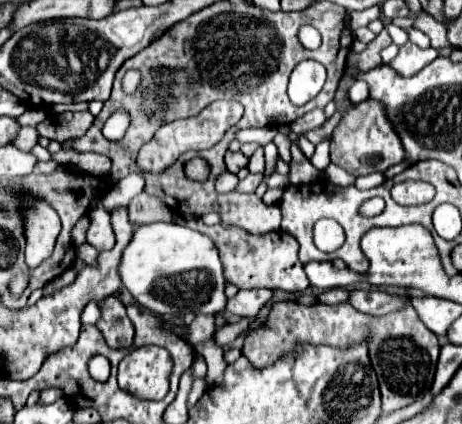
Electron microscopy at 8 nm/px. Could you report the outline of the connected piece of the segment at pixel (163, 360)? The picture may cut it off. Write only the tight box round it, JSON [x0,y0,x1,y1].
[117,345,172,399]

